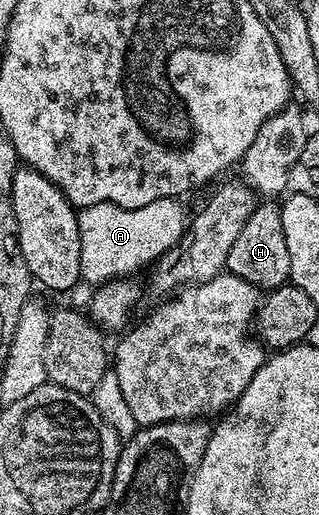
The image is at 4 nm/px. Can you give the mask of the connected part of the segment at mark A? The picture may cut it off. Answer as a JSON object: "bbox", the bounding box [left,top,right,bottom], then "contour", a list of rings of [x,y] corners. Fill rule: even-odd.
{"bbox":[77,198,187,288],"contour":[[[176,198],[155,200],[143,208],[123,208],[110,202],[84,207],[77,215],[81,241],[81,277],[96,288],[135,274],[140,266],[156,263],[185,234],[187,214]]]}

